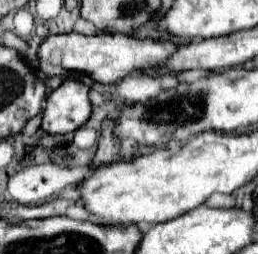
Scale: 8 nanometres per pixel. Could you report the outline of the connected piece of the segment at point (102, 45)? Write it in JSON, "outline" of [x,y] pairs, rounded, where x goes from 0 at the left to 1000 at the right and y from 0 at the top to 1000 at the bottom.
{"outline":[[[248,130],[248,138],[186,138],[147,201],[155,280],[178,295],[233,295],[248,280],[318,280],[357,295],[380,327],[442,335],[512,287],[550,287],[589,311],[620,311],[636,295],[667,295],[705,319],[705,280],[628,280],[636,248],[667,209],[690,201],[690,169],[667,154],[535,154],[465,130],[380,130],[380,138],[310,138],[310,130]]]}

